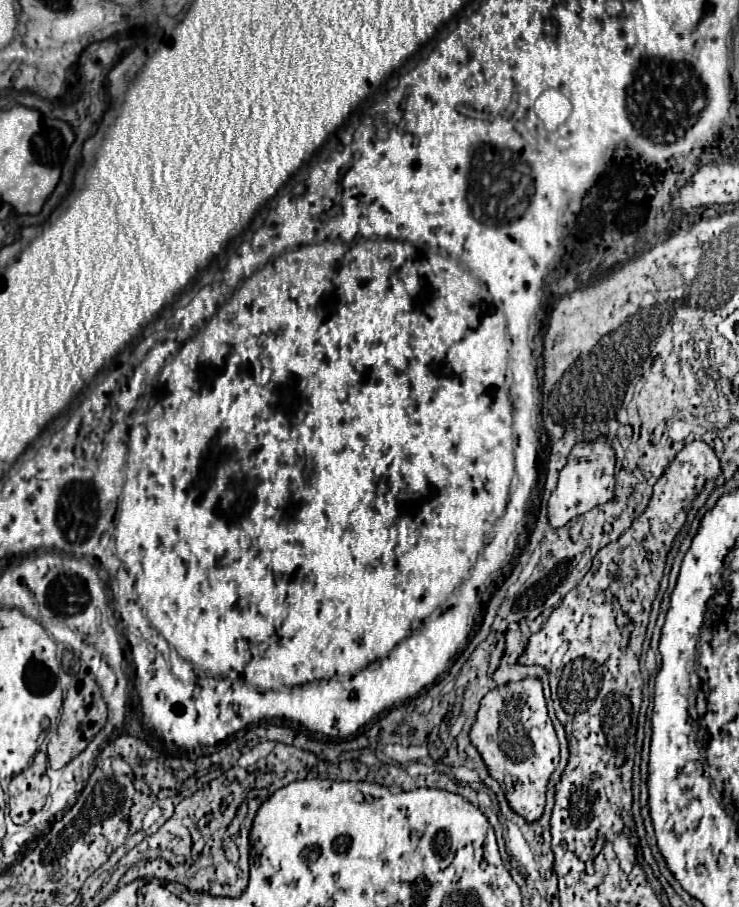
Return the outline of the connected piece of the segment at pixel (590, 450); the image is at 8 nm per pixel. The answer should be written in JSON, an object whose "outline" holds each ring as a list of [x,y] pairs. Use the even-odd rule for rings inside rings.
{"outline":[[[601,438],[599,442],[575,446],[571,452],[569,464],[561,470],[559,484],[547,502],[549,526],[551,528],[563,528],[565,524],[569,524],[571,518],[591,510],[597,504],[609,502],[613,498],[613,486],[615,486],[613,466],[615,466],[615,454],[613,454],[611,444],[605,438]],[[599,470],[603,470],[601,476],[597,476]]]}

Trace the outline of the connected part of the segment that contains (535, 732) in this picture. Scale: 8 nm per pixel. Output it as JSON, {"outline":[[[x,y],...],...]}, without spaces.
{"outline":[[[525,678],[485,694],[469,738],[481,754],[489,776],[503,778],[509,774],[513,778],[513,792],[505,794],[511,810],[529,824],[537,822],[545,810],[549,776],[559,764],[559,742],[547,714],[541,682]]]}

